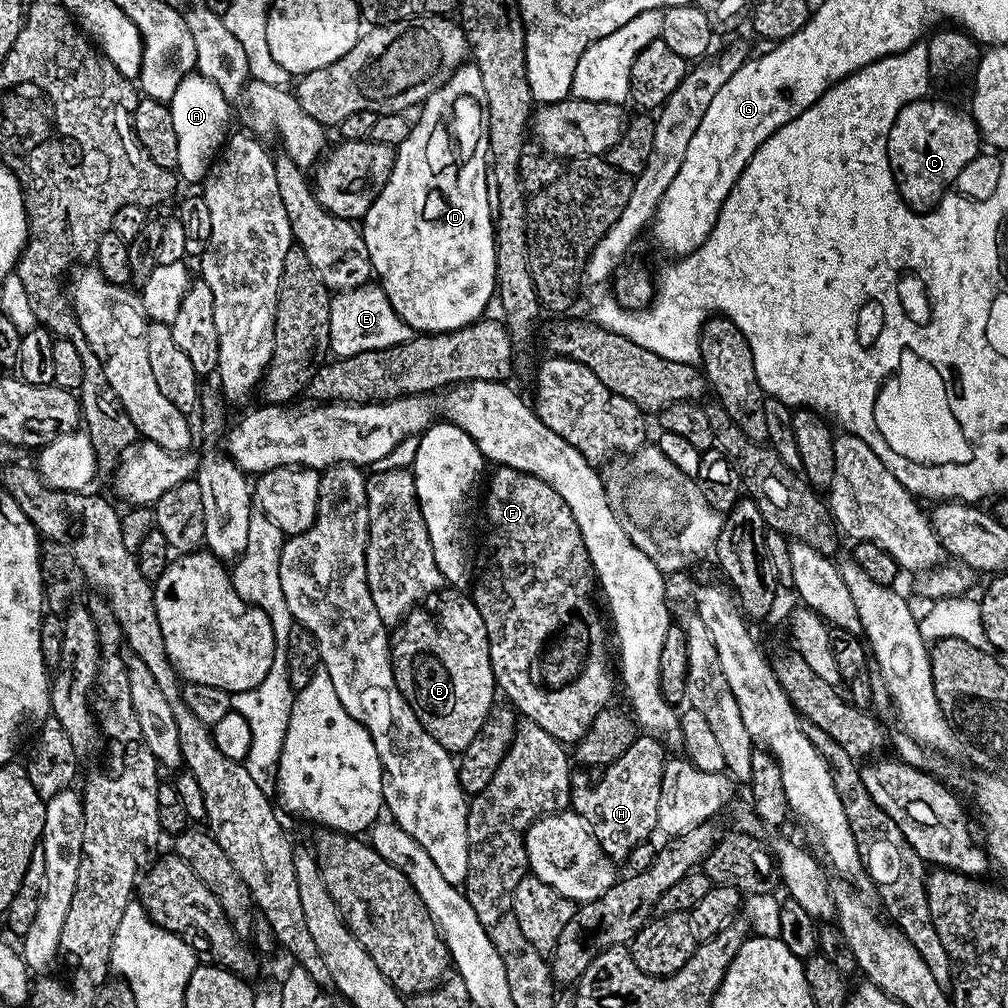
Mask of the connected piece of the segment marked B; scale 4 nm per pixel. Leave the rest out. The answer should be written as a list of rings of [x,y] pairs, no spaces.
[[[468,594],[443,596],[439,597],[440,609],[436,612],[436,620],[432,620],[428,612],[413,610],[400,621],[391,633],[390,651],[394,682],[414,710],[418,722],[422,722],[430,738],[438,741],[447,752],[459,754],[466,750],[466,746],[470,746],[470,742],[474,742],[474,738],[482,730],[490,710],[497,703],[498,689],[490,662],[486,622],[482,622],[482,614],[478,614],[475,600]]]

